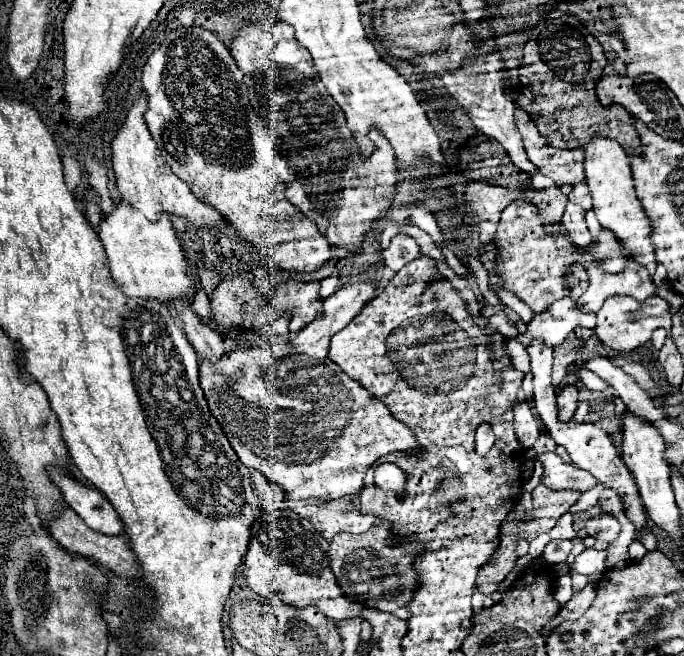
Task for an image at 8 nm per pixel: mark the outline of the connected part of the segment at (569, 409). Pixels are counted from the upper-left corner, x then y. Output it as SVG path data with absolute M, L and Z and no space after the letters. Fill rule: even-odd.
M568 385L558 395L558 419L570 421L576 407L578 407L578 389L576 385Z

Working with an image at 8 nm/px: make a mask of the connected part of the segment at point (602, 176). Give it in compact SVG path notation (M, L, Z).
M602 137L592 139L584 149L586 149L586 161L584 161L586 185L594 199L596 219L600 221L602 227L612 231L612 235L618 241L622 241L622 255L642 263L650 271L650 277L654 277L658 261L654 257L654 247L652 247L650 219L646 217L642 203L636 197L632 171L630 171L630 159L626 151L616 141L602 139Z

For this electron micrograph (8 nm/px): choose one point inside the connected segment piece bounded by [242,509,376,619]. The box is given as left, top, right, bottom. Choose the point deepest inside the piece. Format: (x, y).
(287, 560)

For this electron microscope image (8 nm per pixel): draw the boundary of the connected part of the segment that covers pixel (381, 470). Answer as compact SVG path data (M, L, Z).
M392 463L378 465L374 479L376 479L376 485L380 489L388 489L388 491L402 491L404 483L406 483L404 473L396 465L392 465Z

